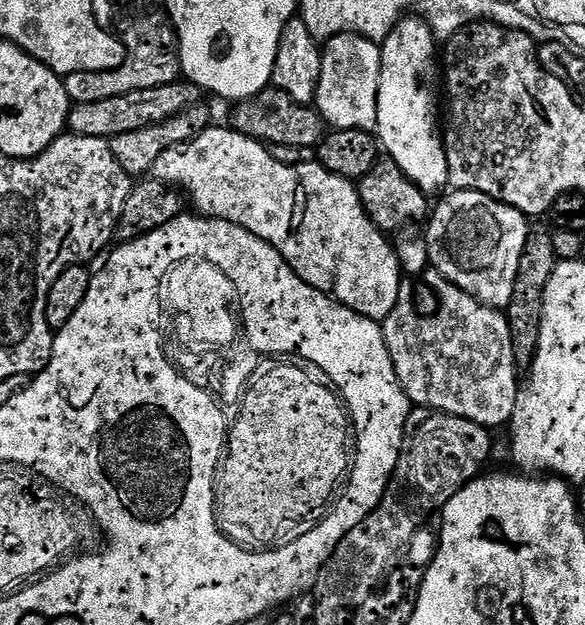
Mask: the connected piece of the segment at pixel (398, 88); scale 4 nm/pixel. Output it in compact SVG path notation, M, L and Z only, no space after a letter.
M405 16L393 26L380 46L382 72L378 88L378 120L375 128L383 153L396 162L405 176L427 196L433 196L436 193L439 195L447 191L450 186L444 139L438 126L436 130L436 78L438 82L438 46L436 50L436 45L438 45L438 39L423 17Z

